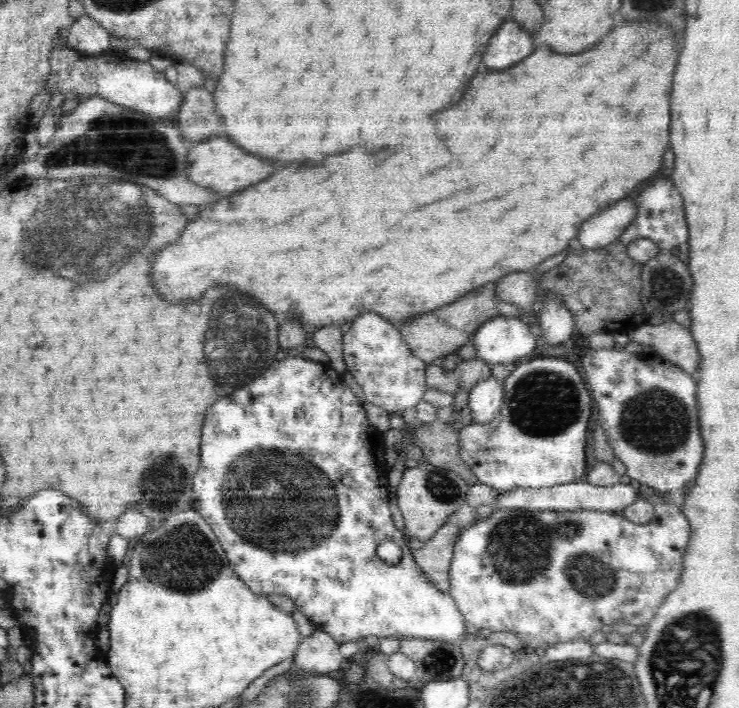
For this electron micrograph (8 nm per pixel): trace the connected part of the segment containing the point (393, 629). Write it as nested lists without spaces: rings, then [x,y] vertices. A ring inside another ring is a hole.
[[[292,352],[282,361],[276,361],[262,376],[251,380],[243,387],[237,387],[224,400],[218,400],[214,406],[210,406],[206,414],[206,422],[202,426],[202,446],[200,446],[200,468],[194,476],[194,504],[196,510],[206,518],[206,522],[212,526],[214,534],[218,534],[218,540],[226,552],[228,563],[232,571],[245,582],[256,595],[268,596],[268,594],[283,595],[294,601],[295,611],[301,612],[316,631],[320,630],[338,643],[357,641],[359,638],[376,636],[379,639],[386,637],[396,638],[420,638],[426,641],[442,641],[450,644],[458,644],[464,641],[468,632],[463,614],[459,611],[456,602],[449,593],[444,593],[436,587],[434,582],[426,579],[424,571],[420,570],[411,549],[406,547],[408,539],[402,531],[394,527],[394,518],[390,513],[390,496],[388,486],[388,467],[384,458],[386,447],[382,445],[383,435],[370,425],[366,417],[364,404],[348,387],[332,367],[326,363],[313,362],[298,356]],[[385,540],[392,540],[403,546],[404,554],[397,564],[386,564],[378,555],[376,548]]]

